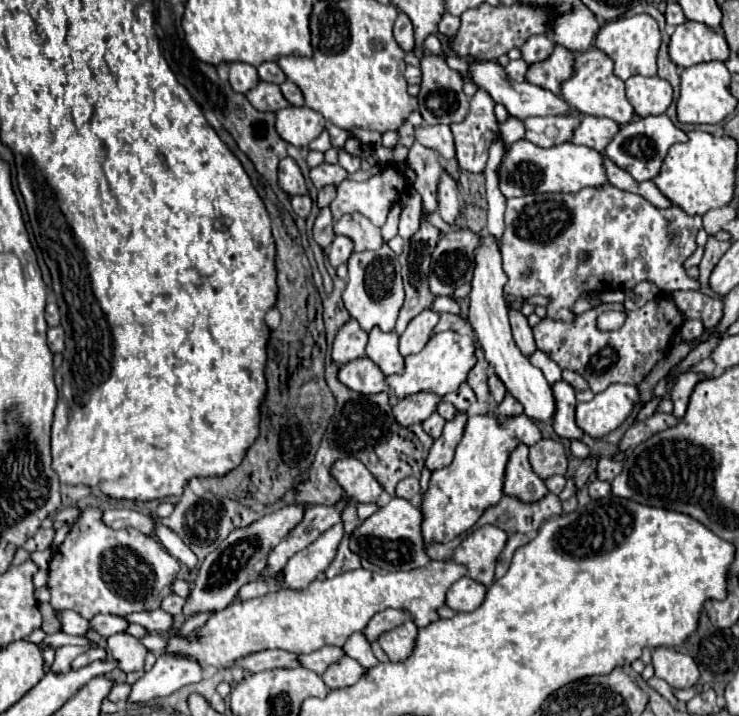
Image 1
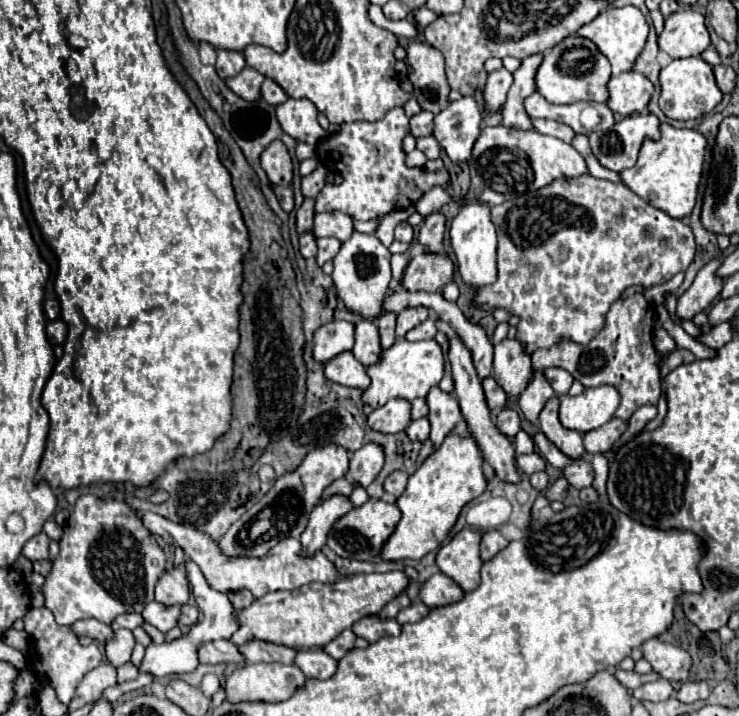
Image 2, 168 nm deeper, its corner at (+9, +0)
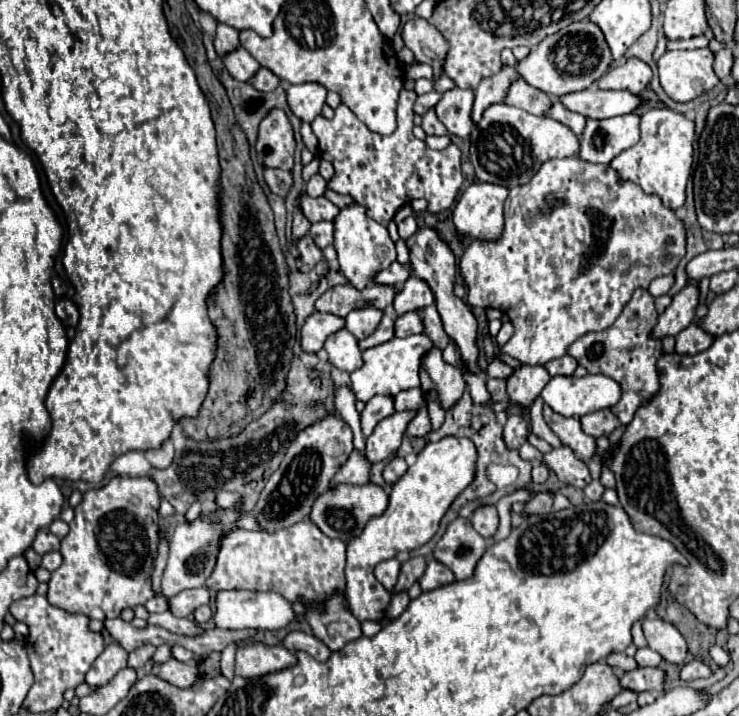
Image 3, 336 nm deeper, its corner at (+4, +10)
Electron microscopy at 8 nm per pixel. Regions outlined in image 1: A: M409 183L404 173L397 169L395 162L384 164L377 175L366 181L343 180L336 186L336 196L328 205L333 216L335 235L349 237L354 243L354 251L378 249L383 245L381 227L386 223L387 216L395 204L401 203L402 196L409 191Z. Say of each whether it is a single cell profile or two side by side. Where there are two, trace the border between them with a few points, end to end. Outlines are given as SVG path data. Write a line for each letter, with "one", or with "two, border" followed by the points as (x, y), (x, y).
A: two, border (334, 222), (343, 214), (357, 212), (380, 227)

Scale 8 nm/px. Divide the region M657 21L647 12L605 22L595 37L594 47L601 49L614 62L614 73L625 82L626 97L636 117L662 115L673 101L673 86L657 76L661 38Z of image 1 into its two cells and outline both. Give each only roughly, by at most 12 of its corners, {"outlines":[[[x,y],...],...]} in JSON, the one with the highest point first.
{"outlines":[[[647,12],[605,22],[594,47],[623,82],[658,71],[662,34]],[[632,75],[625,88],[638,118],[665,114],[673,86]]]}

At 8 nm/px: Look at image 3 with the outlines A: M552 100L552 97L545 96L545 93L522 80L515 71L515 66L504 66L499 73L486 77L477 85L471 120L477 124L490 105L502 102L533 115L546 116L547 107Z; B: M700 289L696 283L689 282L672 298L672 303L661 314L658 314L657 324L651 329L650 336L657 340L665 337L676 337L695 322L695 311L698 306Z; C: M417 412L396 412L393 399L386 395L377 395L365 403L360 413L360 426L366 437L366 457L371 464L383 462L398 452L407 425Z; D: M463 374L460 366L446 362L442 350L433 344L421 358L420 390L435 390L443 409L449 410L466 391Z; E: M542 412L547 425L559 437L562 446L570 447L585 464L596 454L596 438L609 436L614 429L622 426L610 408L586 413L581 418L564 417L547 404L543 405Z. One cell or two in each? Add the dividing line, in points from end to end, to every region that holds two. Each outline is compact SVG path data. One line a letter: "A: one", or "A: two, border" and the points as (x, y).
A: two, border (518, 76), (508, 85), (504, 101)
B: one
C: two, border (395, 412), (385, 416), (370, 432), (368, 438)
D: one
E: two, border (578, 418), (581, 429), (595, 438)

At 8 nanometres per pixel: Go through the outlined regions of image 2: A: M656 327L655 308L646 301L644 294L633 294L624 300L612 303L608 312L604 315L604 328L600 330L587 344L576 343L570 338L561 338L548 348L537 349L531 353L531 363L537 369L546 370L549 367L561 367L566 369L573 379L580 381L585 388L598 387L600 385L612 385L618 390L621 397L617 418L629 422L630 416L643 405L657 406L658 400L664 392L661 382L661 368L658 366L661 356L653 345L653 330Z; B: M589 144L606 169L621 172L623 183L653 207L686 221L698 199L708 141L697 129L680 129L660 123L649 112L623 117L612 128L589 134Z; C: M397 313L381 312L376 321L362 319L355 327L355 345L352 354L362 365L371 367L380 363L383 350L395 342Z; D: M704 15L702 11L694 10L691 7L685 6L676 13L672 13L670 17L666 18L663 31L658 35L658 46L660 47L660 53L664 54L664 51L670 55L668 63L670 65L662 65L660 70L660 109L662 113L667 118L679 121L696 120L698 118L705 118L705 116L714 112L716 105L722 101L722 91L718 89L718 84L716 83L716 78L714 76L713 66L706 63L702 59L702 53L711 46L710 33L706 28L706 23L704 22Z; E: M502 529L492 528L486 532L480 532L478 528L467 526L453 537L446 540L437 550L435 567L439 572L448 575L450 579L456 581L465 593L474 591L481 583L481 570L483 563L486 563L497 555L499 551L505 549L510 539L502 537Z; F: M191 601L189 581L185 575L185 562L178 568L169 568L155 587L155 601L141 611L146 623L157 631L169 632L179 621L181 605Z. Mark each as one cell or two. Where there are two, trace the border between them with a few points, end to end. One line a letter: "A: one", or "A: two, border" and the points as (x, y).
A: one
B: two, border (661, 123), (659, 138), (655, 141), (647, 140), (639, 148), (635, 165), (621, 172)
C: two, border (376, 321), (379, 343), (382, 350)
D: two, border (700, 56), (673, 58), (670, 60)
E: two, border (483, 532), (479, 543), (479, 556), (483, 562)
F: two, border (155, 600), (168, 606), (175, 604), (180, 606)

